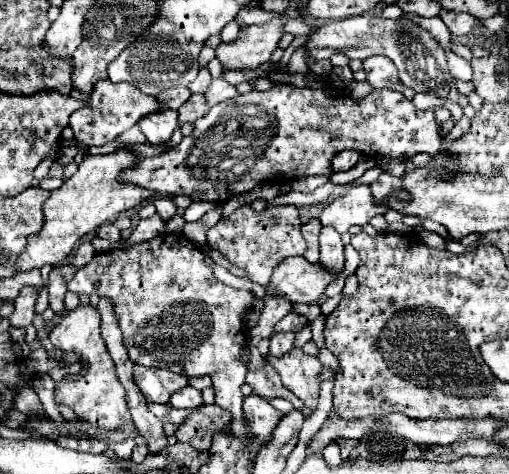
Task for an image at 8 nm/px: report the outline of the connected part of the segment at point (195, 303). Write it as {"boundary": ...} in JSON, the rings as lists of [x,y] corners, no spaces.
{"boundary":[[[157,235],[151,241],[133,245],[129,251],[121,251],[119,257],[117,251],[97,253],[75,273],[69,291],[77,295],[97,293],[115,301],[125,347],[135,365],[161,367],[185,377],[211,375],[215,405],[233,413],[231,433],[243,439],[245,445],[247,439],[255,439],[243,415],[241,385],[247,369],[239,363],[239,353],[247,341],[241,317],[251,307],[253,293],[231,289],[217,281],[211,267],[203,263],[201,249],[185,235]]]}

